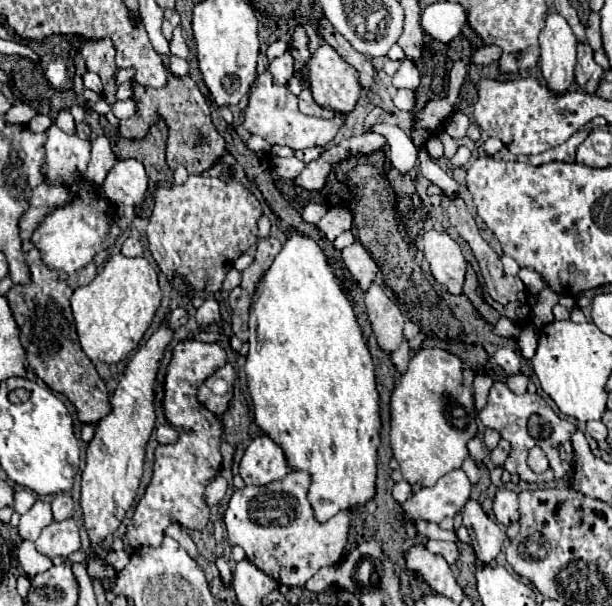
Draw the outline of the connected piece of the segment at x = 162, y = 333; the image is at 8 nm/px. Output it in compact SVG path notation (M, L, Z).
M167 319L157 327L149 341L127 363L125 373L111 397L111 413L105 415L87 445L87 465L81 481L81 509L93 545L101 545L109 533L121 525L125 511L133 505L145 463L145 447L155 427L155 383L165 349L173 341Z

